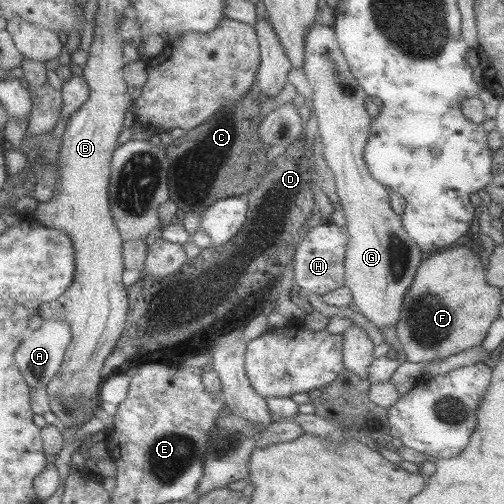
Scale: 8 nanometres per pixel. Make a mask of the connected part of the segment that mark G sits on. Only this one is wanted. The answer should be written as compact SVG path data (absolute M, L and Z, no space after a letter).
M320 19L314 20L310 30L304 36L305 64L303 72L313 89L313 110L319 126L319 137L323 144L324 160L334 174L339 202L344 209L347 232L350 236L346 247L345 285L352 291L353 304L359 308L372 324L381 331L384 328L395 327L400 320L400 310L404 296L416 276L417 268L422 262L422 250L416 241L406 232L403 220L392 209L389 189L377 182L368 165L364 161L364 146L370 138L370 124L372 118L366 109L366 98L369 95L359 86L358 80L352 75L350 65L337 42L335 30L332 26L322 25Z

